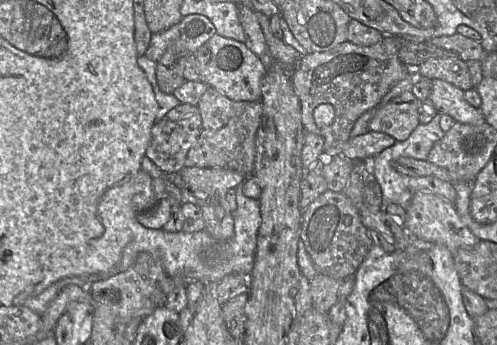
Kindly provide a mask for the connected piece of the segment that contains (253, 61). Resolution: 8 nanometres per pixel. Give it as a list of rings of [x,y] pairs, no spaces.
[[[214,34],[196,52],[195,60],[201,82],[233,101],[260,101],[261,83],[267,65],[244,43]]]

